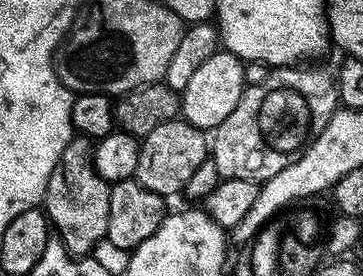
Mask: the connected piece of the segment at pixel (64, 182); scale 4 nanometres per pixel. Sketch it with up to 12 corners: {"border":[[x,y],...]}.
{"border":[[73,136],[42,198],[74,257],[108,236],[110,185]]}

